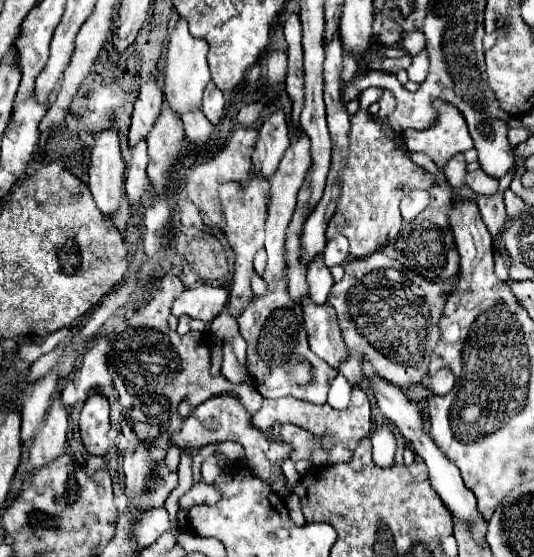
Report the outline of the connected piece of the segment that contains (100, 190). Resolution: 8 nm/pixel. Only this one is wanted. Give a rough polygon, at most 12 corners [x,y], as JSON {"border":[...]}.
{"border":[[118,128],[98,132],[88,188],[104,216],[118,208],[126,162]]}

